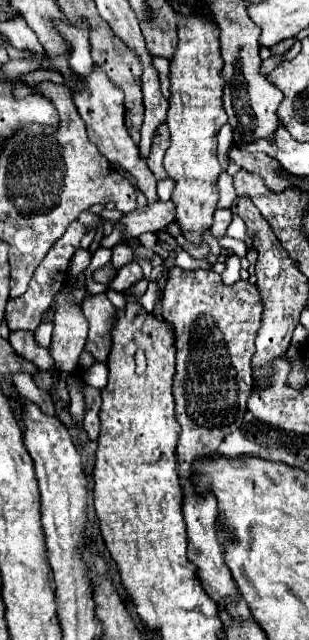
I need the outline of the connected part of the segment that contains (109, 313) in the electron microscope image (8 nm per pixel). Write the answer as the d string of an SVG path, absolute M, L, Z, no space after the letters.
M95 294L83 300L81 310L89 322L89 338L87 338L85 350L97 362L105 362L111 348L109 330L115 322L115 306L107 300L105 294Z

